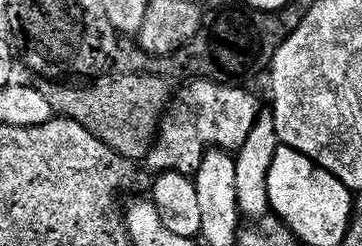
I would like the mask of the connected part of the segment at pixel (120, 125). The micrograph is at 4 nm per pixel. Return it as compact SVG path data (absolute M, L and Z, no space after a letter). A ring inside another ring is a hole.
M113 75L97 78L87 84L89 87L67 87L64 83L66 82L40 77L35 80L34 86L42 96L46 97L46 101L50 103L57 116L78 121L78 125L90 129L90 133L94 133L98 141L110 145L110 149L118 152L123 159L147 160L156 141L164 112L170 103L169 80L154 75Z

